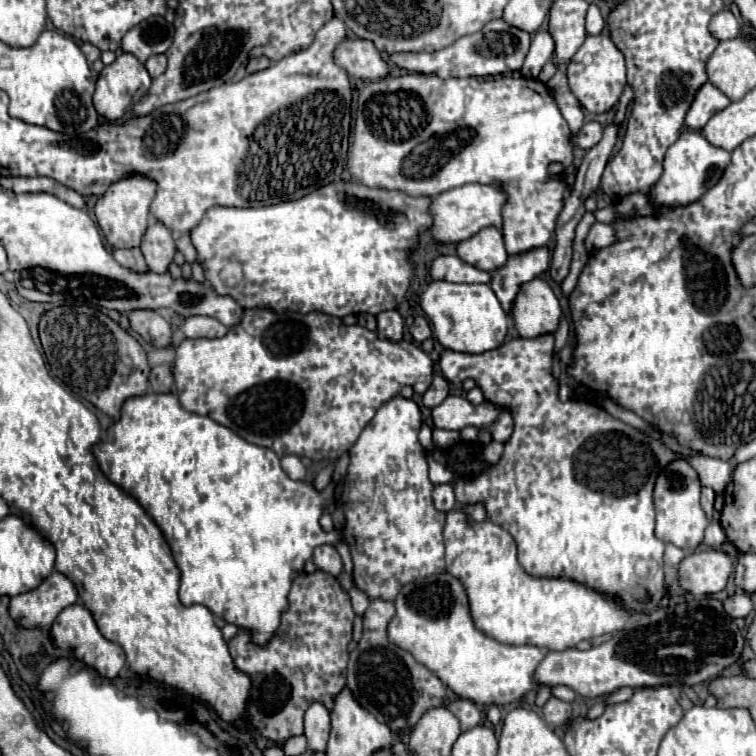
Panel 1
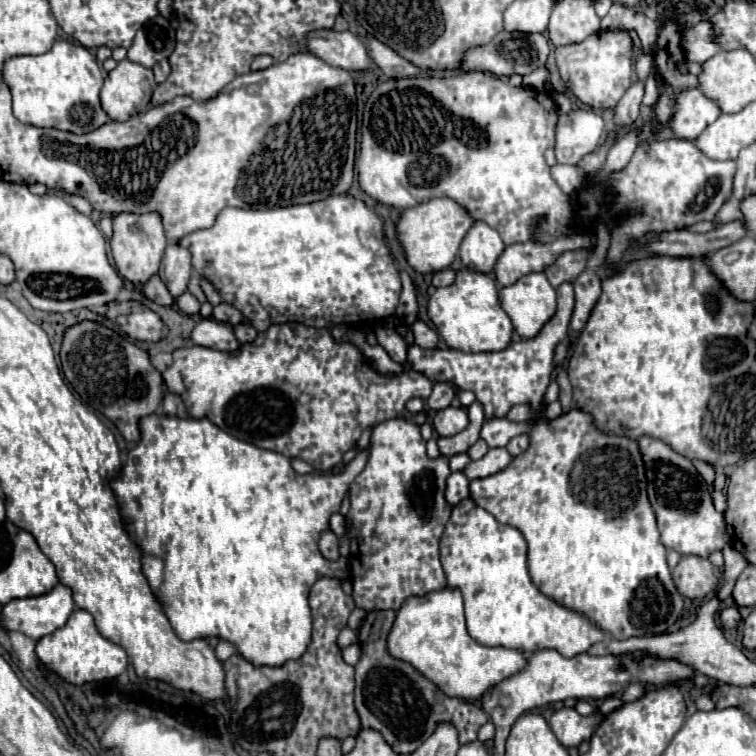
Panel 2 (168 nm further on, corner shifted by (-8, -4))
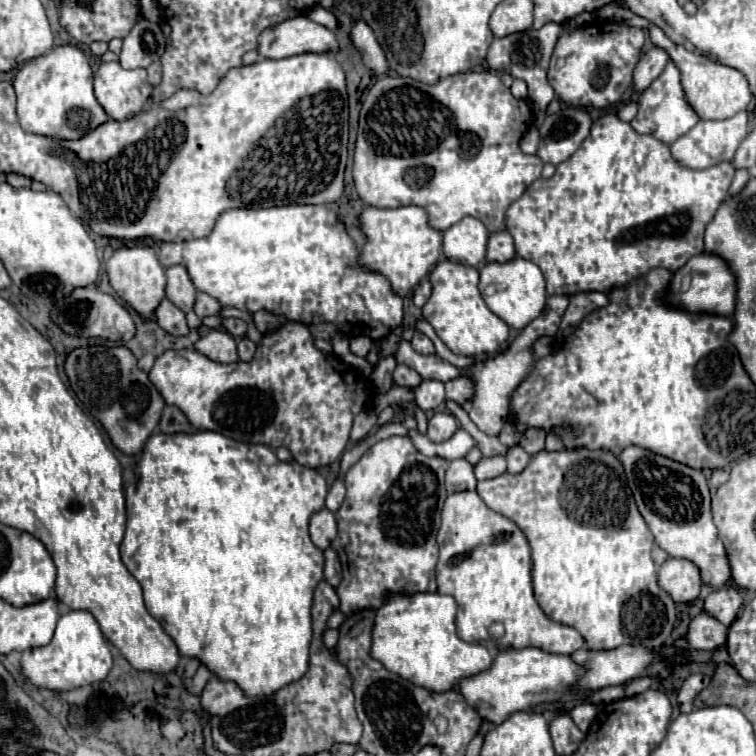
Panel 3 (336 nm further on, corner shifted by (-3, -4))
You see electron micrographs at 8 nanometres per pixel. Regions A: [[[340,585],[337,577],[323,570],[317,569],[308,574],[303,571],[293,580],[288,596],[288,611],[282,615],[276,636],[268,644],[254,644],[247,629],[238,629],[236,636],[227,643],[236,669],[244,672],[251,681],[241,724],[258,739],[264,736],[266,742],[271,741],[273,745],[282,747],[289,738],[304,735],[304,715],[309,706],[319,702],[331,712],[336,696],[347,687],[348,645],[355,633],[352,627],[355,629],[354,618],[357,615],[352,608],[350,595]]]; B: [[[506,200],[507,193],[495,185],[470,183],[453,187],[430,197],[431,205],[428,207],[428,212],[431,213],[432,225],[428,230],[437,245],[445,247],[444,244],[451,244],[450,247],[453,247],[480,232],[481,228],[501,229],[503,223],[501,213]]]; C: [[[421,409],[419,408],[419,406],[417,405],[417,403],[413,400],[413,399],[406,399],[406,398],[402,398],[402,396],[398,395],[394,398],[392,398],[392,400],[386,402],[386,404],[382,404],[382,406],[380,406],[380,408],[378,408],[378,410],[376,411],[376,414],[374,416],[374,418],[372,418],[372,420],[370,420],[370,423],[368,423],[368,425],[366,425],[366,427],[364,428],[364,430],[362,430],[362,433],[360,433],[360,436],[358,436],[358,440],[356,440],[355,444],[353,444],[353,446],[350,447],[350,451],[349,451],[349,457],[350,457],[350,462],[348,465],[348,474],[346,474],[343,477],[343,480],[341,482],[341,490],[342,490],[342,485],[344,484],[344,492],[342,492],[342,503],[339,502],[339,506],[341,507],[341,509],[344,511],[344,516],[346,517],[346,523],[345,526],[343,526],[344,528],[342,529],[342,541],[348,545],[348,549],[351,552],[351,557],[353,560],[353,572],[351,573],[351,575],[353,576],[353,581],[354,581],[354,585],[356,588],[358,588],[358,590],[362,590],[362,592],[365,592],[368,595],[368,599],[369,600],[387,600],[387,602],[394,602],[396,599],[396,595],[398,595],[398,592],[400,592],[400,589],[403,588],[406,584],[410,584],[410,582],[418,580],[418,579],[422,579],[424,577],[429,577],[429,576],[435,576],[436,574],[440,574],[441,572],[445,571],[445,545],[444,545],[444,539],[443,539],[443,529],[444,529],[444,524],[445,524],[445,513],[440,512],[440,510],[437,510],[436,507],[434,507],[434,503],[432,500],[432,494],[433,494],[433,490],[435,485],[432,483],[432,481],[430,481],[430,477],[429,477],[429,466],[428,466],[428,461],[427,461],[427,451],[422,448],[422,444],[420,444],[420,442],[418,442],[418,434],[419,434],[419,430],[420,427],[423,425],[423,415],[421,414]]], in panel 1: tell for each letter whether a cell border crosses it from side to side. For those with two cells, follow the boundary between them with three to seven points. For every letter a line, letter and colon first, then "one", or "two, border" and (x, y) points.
A: one
B: one
C: one

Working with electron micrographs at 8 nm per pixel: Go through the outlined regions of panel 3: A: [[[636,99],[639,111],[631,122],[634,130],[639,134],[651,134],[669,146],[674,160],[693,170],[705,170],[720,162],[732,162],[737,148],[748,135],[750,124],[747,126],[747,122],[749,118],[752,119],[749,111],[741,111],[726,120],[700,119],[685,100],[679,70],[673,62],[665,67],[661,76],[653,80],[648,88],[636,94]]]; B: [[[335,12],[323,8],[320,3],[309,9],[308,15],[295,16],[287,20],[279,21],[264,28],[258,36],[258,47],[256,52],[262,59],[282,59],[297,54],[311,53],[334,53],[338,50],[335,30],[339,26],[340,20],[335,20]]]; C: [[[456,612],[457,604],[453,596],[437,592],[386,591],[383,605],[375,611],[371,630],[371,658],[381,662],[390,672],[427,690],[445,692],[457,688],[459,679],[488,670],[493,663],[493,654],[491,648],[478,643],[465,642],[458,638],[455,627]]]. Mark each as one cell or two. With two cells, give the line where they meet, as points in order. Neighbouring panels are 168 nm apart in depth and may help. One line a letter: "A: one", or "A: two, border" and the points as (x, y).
A: two, border (700, 119), (684, 133), (668, 145)
B: two, border (307, 17), (321, 24), (334, 31)
C: one

